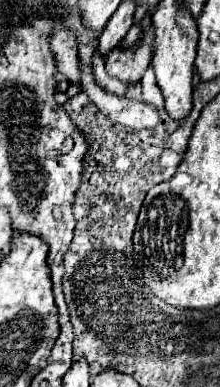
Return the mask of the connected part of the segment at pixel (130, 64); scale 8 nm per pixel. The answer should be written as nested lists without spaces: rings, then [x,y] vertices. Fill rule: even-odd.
[[[154,28],[144,30],[144,40],[140,40],[130,50],[112,50],[106,56],[106,72],[112,78],[118,78],[124,84],[140,82],[152,60],[152,44],[154,44]]]

